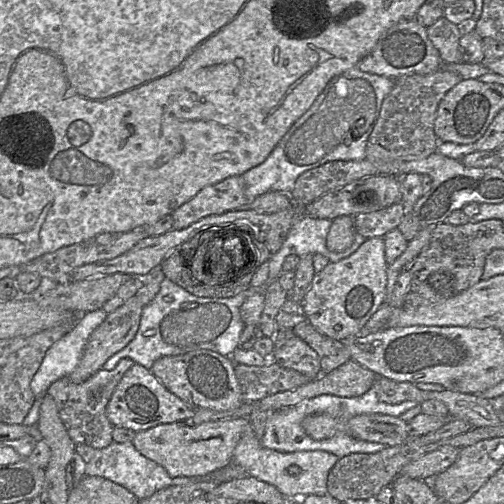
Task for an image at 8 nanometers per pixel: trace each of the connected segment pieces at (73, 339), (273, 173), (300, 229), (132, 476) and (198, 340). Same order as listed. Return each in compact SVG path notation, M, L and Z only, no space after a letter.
M102 308L80 314L70 331L47 350L30 383L35 397L44 396L52 383L67 378L76 368L91 333L106 316Z
M352 67L333 77L312 106L290 127L267 159L241 175L248 203L268 192L290 194L296 179L305 171L335 160L366 158L368 137L384 98L396 80Z
M301 215L294 222L280 249L271 254L269 262L269 282L276 280L282 272L284 259L292 254L304 256L307 254L322 254L329 262L338 262L352 255L366 240L365 237L355 232L352 245L342 252L331 252L326 247L326 237L332 219L313 218Z
M112 442L103 449L95 450L93 458L86 463L85 475L108 479L126 488L133 493L138 500L148 498L155 492L169 486L193 484L202 479L217 481L215 477L217 473L202 478L172 477L162 466L139 453L134 447L133 442Z
M165 278L154 299L143 307L135 337L124 349L110 357L102 369L113 370L120 360L129 358L134 363L151 370L155 361L161 357L184 355L196 350L209 350L231 357L246 326L240 316L240 307L254 292L264 290L265 288L250 286L233 297L202 298L194 296Z

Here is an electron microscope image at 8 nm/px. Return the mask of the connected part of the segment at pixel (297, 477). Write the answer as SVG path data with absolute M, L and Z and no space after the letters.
M247 425L234 449L232 464L241 467L247 476L276 487L287 499L294 500L309 495L328 494L328 475L338 460L336 455L319 450L284 453L265 448L255 436L252 426Z

